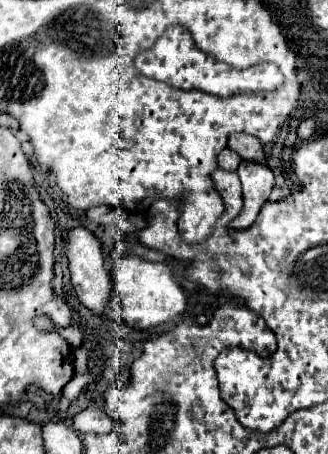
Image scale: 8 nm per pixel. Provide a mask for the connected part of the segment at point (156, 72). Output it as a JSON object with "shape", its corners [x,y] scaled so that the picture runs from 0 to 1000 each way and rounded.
{"shape":[[[558,57],[512,62],[503,75],[473,93],[466,106],[418,119],[412,145],[424,159],[436,159],[448,172],[491,176],[527,194],[546,198],[613,198],[668,216],[692,216],[704,207],[735,203],[832,203],[863,189],[863,163],[845,145],[796,141],[753,154],[716,154],[680,137],[649,132],[643,123],[619,119],[595,106],[582,77]]]}

